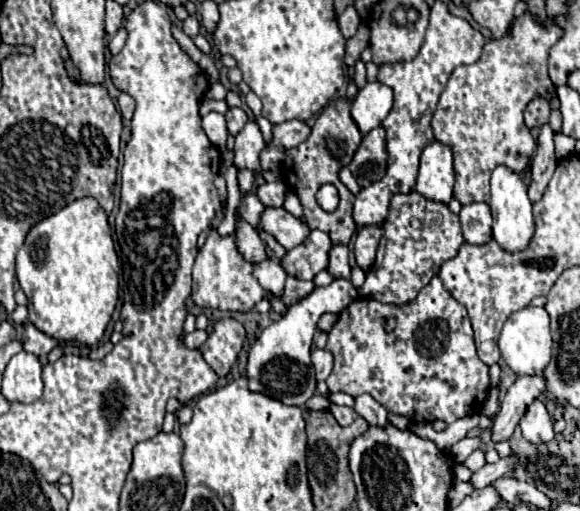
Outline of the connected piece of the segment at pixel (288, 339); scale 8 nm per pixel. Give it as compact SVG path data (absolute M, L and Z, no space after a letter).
M334 279L328 287L316 287L310 295L288 307L288 313L262 331L258 341L252 345L246 363L248 387L254 393L264 393L284 405L304 407L304 403L316 393L316 377L310 361L310 345L316 333L316 323L322 313L340 313L344 305L358 297L354 285L346 279Z

